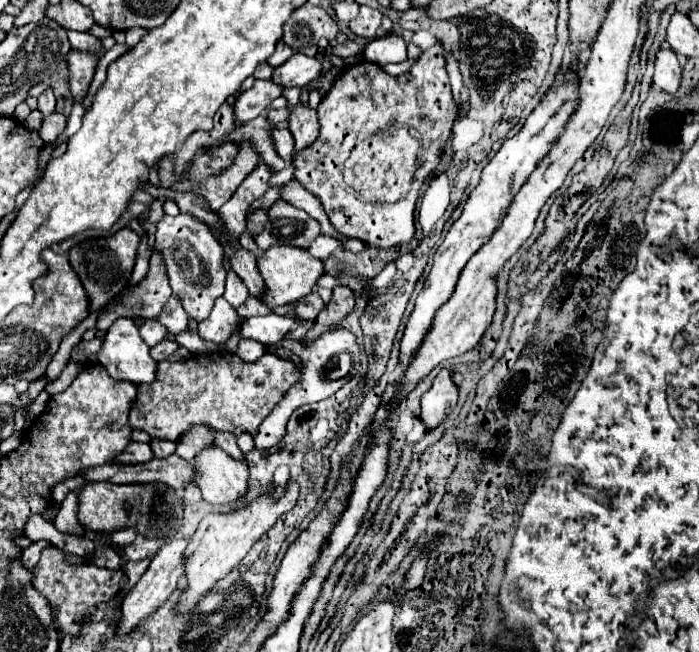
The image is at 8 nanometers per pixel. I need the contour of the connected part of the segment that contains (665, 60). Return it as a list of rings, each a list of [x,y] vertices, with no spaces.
[[[659,48],[655,54],[655,74],[653,86],[675,94],[681,84],[681,64],[671,48]]]

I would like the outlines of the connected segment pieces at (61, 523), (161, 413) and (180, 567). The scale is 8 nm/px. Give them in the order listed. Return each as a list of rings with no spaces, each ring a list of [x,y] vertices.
[[[71,490],[67,494],[67,498],[61,504],[61,510],[55,518],[55,528],[61,532],[69,532],[69,534],[85,534],[83,528],[77,524],[77,514],[75,514],[75,506],[77,506],[77,490]]]
[[[229,352],[197,354],[185,362],[163,360],[157,364],[157,376],[151,384],[137,384],[137,398],[129,410],[129,424],[153,438],[173,442],[177,442],[189,426],[197,424],[235,436],[241,436],[243,432],[255,436],[259,424],[279,404],[281,396],[297,378],[299,372],[293,364],[269,352],[253,364],[245,364],[237,354]]]
[[[175,538],[171,542],[167,542],[165,546],[159,548],[159,552],[153,556],[151,566],[147,568],[147,572],[139,578],[139,582],[129,590],[129,594],[123,598],[123,622],[119,628],[119,634],[125,636],[129,634],[139,620],[143,620],[145,616],[153,614],[175,590],[177,578],[185,572],[185,548],[187,548],[187,540],[185,538]]]

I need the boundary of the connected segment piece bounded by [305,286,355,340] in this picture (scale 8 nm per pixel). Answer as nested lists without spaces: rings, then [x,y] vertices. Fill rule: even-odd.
[[[335,286],[333,288],[333,296],[331,302],[323,308],[323,312],[317,316],[317,322],[313,324],[313,328],[307,332],[305,340],[315,340],[317,336],[321,336],[323,332],[331,330],[331,326],[335,322],[339,322],[341,318],[345,318],[351,308],[355,304],[355,294],[351,292],[349,286]]]

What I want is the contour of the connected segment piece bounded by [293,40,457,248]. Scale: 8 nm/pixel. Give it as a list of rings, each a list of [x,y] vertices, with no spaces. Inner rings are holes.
[[[437,40],[435,46],[423,50],[415,64],[399,76],[389,76],[381,70],[381,66],[365,60],[345,66],[331,90],[321,98],[317,118],[321,126],[317,140],[305,150],[293,154],[295,180],[299,180],[313,196],[321,200],[325,214],[339,234],[357,238],[377,248],[393,248],[401,242],[409,242],[415,234],[413,212],[419,188],[437,168],[441,160],[441,144],[451,138],[451,126],[457,118],[441,42]],[[389,128],[415,130],[421,142],[421,160],[417,160],[413,188],[405,198],[397,200],[395,204],[369,204],[351,186],[345,186],[343,164],[359,142]]]

